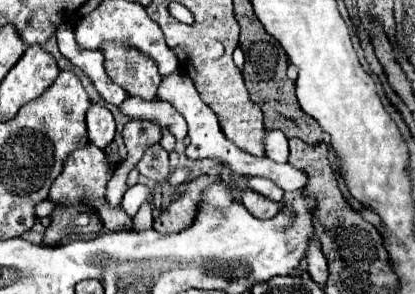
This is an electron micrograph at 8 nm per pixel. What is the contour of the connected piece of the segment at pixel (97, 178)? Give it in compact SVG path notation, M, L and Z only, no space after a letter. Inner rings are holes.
M89 143L87 147L73 151L65 159L63 171L59 173L59 177L53 181L53 185L49 189L47 201L55 203L57 207L81 207L83 205L87 209L95 209L95 213L99 215L99 219L107 231L129 231L131 229L131 217L123 211L121 205L111 209L111 205L107 203L107 197L105 197L107 183L111 181L115 171L117 171L117 165L113 165L99 147Z

